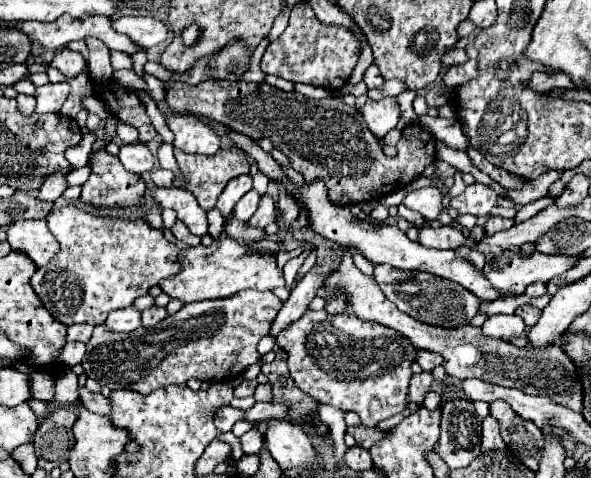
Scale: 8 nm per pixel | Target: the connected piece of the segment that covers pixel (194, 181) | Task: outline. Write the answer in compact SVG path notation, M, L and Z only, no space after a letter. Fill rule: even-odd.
M176 148L174 150L174 156L176 156L176 162L178 162L180 174L182 174L182 176L176 176L174 178L174 186L192 192L194 198L198 200L198 204L206 212L216 206L218 194L226 188L226 184L232 178L250 172L250 162L248 162L246 154L240 152L240 150L218 150L216 156L200 156L200 154L188 154L188 152L182 152L182 150Z

